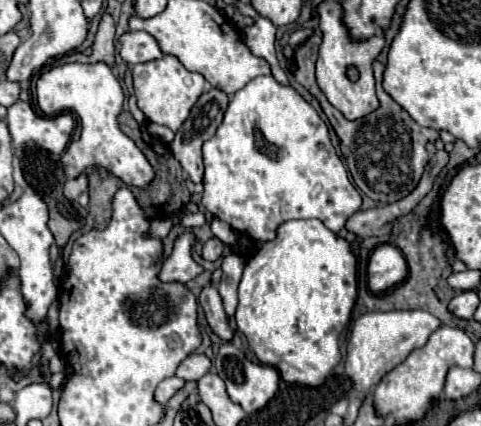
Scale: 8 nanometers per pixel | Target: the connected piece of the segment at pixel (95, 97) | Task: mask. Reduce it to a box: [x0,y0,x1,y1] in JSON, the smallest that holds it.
[36,63,154,187]

